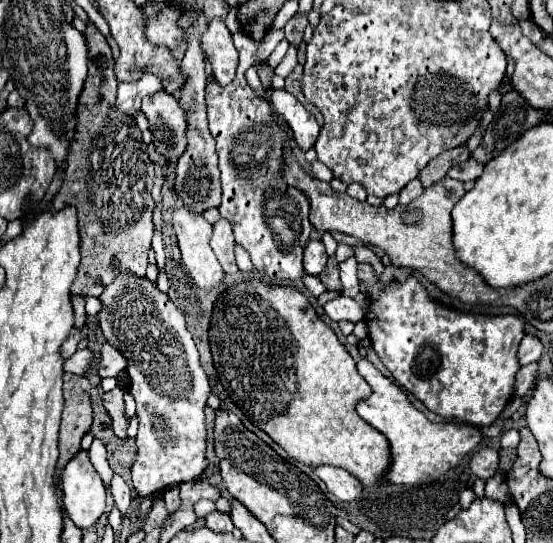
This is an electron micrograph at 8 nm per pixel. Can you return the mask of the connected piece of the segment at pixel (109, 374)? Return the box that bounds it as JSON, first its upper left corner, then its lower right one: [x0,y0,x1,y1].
[98,344,128,378]

